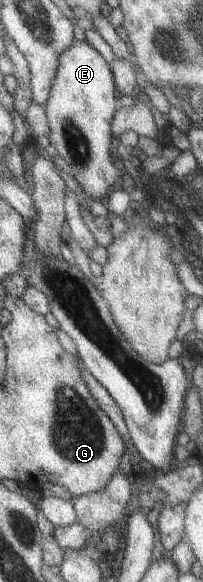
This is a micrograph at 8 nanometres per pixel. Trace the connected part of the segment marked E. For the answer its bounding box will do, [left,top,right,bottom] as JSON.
[44,40,121,211]

